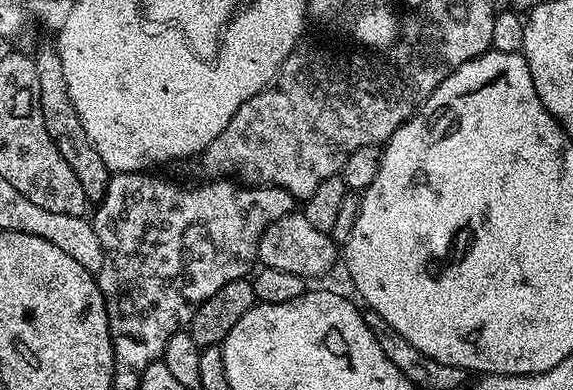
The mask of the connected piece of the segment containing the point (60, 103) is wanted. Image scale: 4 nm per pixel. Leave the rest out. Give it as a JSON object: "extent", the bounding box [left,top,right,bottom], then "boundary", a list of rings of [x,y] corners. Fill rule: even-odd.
{"extent":[33,42,110,204],"boundary":[[[52,42],[45,43],[38,49],[33,59],[35,69],[39,73],[39,105],[43,109],[43,125],[47,125],[47,133],[51,133],[51,141],[63,153],[63,161],[71,165],[71,170],[83,185],[83,193],[90,204],[100,203],[103,193],[107,193],[110,172],[103,165],[103,157],[99,157],[95,145],[87,141],[87,133],[83,133],[83,121],[79,121],[79,113],[75,113],[75,105],[71,105],[71,97],[67,93],[67,80],[63,78],[63,61],[59,61],[59,53]]]}

